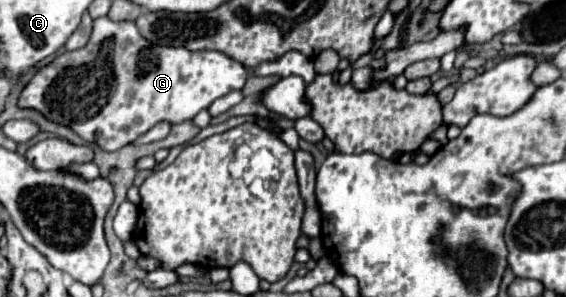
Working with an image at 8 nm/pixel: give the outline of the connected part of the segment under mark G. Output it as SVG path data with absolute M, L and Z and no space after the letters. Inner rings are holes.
M98 17L86 47L66 51L42 67L20 91L18 107L34 109L46 119L70 127L102 151L134 143L160 121L190 121L198 111L246 83L242 63L220 51L188 51L142 39L134 21Z

